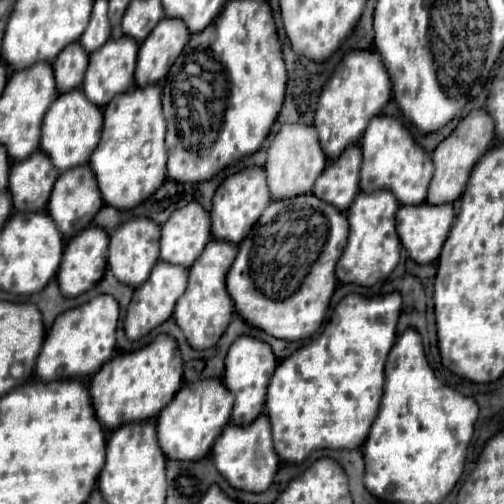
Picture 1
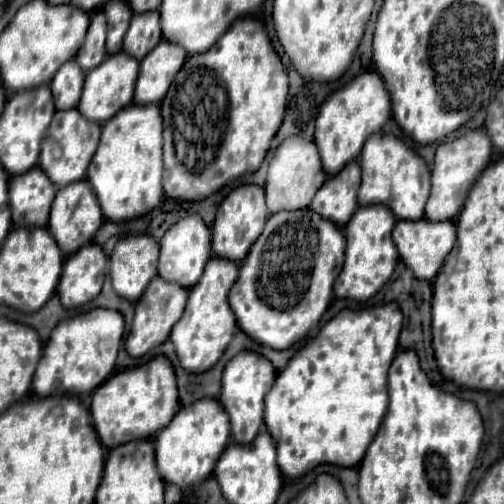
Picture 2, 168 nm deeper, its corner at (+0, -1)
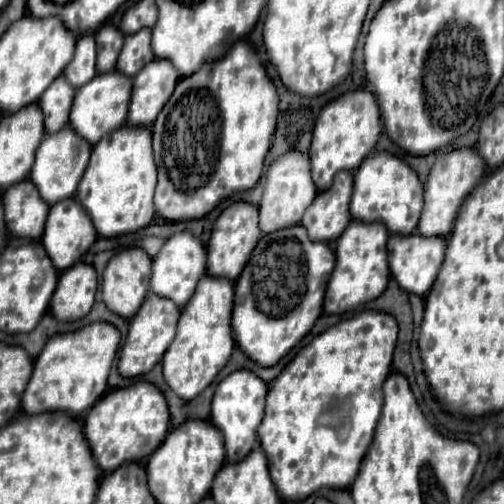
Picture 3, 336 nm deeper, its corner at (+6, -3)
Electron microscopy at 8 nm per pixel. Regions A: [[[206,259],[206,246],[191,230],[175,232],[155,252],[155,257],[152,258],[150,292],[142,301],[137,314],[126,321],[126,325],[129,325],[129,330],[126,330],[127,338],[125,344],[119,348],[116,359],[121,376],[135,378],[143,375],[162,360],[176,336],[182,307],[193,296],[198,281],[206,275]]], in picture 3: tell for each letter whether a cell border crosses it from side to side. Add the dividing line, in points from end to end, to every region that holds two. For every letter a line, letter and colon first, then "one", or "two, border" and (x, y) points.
A: two, border (150, 292), (155, 292), (160, 296), (167, 296), (181, 308)

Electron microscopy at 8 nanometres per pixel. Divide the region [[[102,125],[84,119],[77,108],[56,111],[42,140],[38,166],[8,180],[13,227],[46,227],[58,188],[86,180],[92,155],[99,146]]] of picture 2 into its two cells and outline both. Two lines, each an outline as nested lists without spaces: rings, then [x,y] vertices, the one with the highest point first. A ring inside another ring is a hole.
[[[71,108],[66,111],[56,111],[47,133],[42,140],[40,148],[38,166],[46,172],[57,188],[63,188],[70,183],[76,183],[80,180],[86,180],[86,174],[89,164],[92,161],[92,155],[99,146],[102,125],[84,119],[77,108]]]
[[[39,166],[8,180],[13,227],[46,227],[57,186]]]

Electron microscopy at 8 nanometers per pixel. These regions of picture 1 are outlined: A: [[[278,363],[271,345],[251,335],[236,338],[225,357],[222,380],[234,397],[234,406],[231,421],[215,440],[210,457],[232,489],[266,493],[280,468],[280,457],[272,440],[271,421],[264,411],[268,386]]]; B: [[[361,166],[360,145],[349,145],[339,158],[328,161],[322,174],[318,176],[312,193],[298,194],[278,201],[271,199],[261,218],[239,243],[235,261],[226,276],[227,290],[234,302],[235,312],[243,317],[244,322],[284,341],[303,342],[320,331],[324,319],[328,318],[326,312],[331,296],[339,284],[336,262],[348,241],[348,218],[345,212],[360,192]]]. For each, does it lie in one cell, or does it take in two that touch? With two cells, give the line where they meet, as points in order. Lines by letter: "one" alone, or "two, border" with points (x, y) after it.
A: two, border (264, 412), (249, 424), (239, 425), (231, 421)
B: two, border (312, 192), (322, 201), (332, 204), (344, 212)

